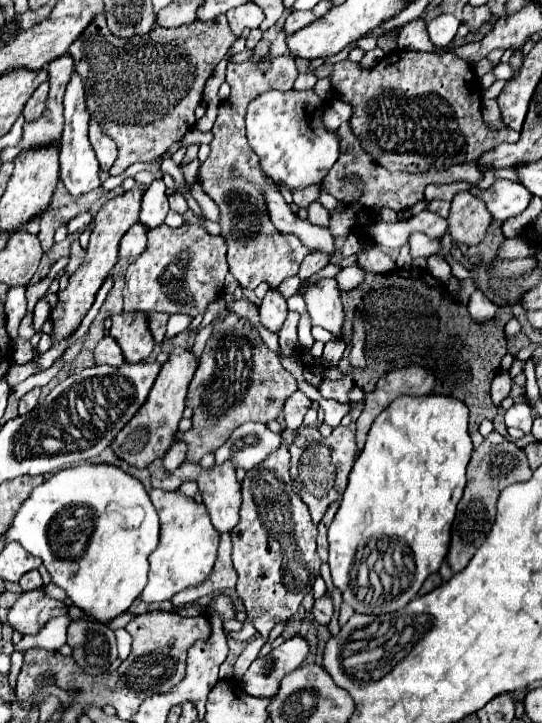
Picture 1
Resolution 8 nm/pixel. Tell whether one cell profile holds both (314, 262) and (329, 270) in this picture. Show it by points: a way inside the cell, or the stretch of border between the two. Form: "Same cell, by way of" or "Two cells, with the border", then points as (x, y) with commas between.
Two cells, with the border (303, 281), (310, 279), (315, 273), (323, 269), (329, 262)

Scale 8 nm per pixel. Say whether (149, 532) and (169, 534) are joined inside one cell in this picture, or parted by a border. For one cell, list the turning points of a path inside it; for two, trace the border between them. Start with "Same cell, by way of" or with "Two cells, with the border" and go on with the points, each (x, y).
Two cells, with the border (139, 597), (147, 583), (149, 573), (148, 559), (158, 548), (160, 540), (159, 515), (155, 510), (149, 493)

